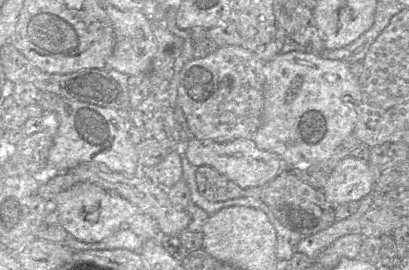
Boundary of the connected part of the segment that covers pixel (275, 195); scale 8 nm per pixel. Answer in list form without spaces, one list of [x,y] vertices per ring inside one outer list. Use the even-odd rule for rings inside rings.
[[[281,171],[273,180],[263,185],[259,199],[271,208],[284,226],[303,236],[326,229],[336,221],[336,206],[325,199],[322,190],[314,188],[288,171]]]

